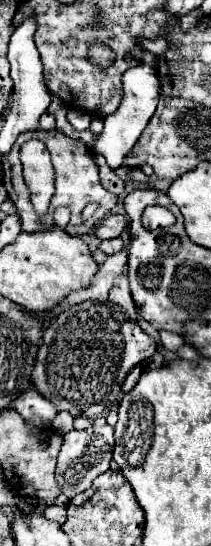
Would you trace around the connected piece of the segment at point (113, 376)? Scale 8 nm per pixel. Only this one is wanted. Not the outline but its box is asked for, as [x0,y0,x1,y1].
[32,300,156,418]

